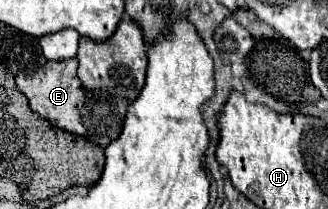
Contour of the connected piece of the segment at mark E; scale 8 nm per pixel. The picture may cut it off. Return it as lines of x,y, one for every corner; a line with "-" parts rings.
76,58
46,62
44,66
38,68
36,74
18,74
16,86
28,98
30,108
42,118
46,118
52,126
84,136
86,140
106,148
122,132
128,100
106,94
102,90
86,90
76,74
76,66
78,66

